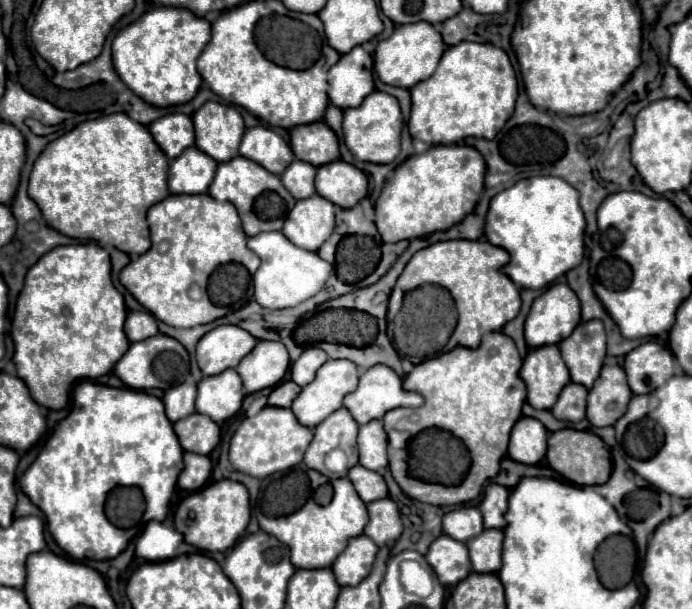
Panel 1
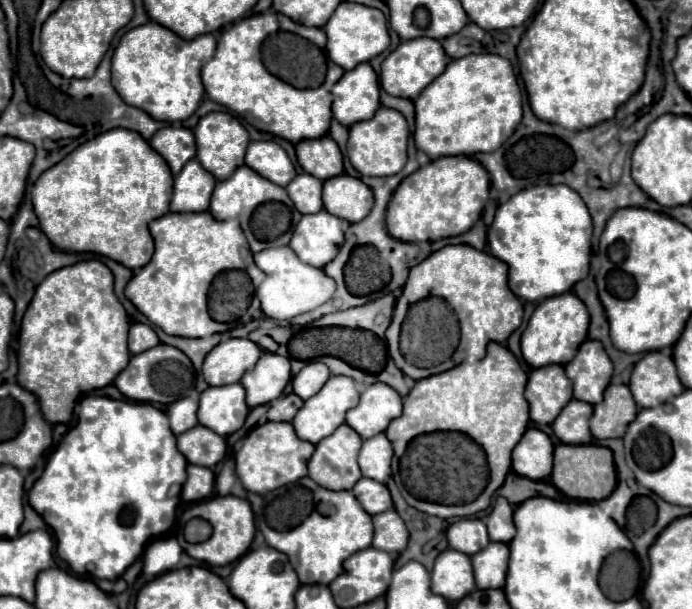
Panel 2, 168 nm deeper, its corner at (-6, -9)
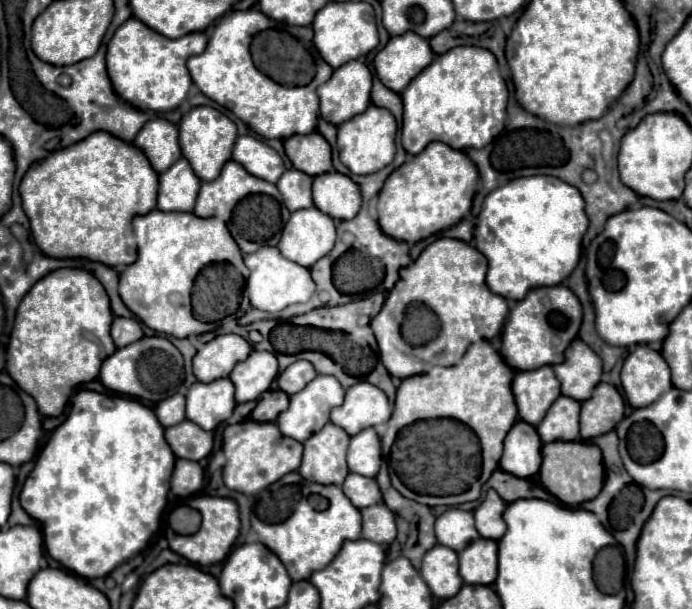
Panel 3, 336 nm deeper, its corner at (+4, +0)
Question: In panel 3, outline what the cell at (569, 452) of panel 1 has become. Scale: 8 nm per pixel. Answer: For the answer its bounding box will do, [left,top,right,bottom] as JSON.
[539,441,605,507]

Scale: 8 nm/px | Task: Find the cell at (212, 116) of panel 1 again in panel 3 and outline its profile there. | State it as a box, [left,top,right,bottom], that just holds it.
[179,107,235,181]

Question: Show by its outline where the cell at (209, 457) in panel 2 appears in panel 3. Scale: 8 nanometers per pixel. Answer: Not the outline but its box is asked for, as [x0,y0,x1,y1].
[165,421,213,461]

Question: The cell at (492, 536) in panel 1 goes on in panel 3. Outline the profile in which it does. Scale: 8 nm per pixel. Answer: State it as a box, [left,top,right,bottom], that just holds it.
[459,539,497,585]

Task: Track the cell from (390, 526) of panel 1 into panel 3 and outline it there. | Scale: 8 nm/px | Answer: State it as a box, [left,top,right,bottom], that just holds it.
[361,503,395,545]

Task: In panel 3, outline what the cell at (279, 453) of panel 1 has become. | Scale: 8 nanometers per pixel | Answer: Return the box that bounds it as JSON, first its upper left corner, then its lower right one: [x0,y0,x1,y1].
[223,419,303,495]

